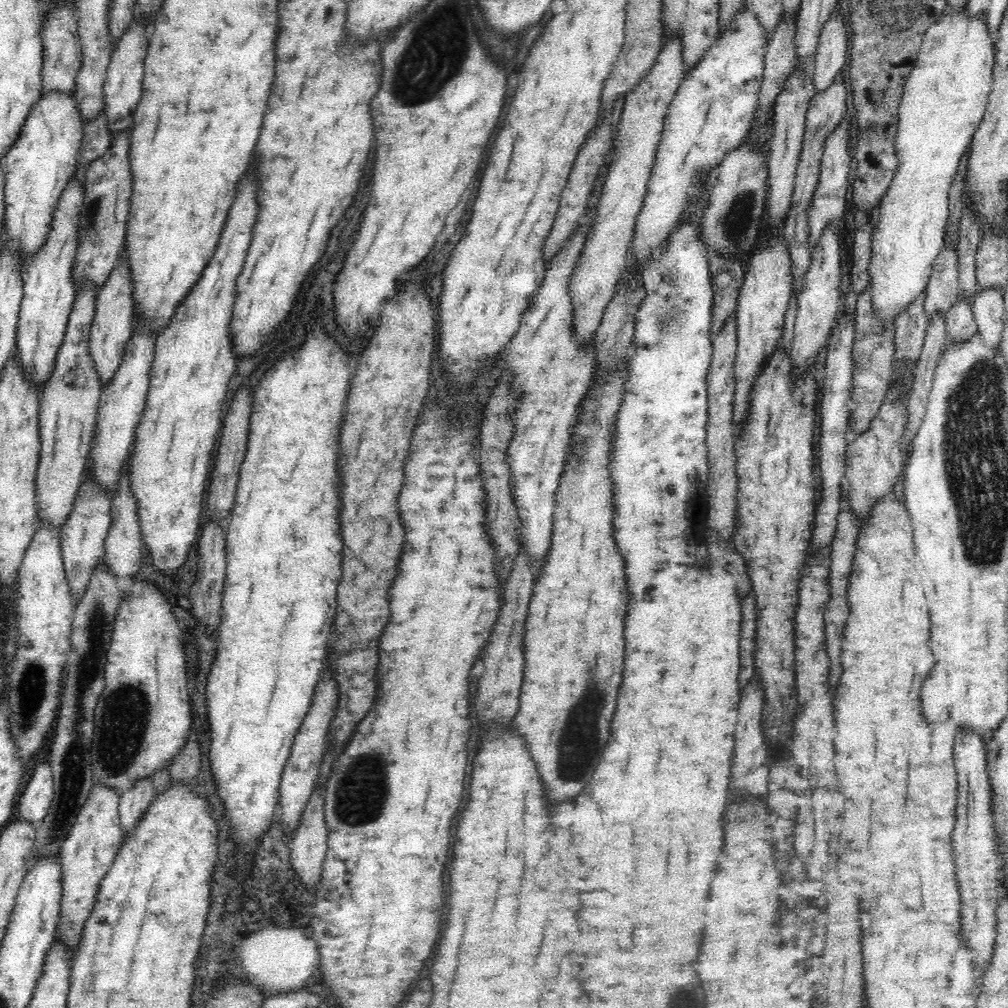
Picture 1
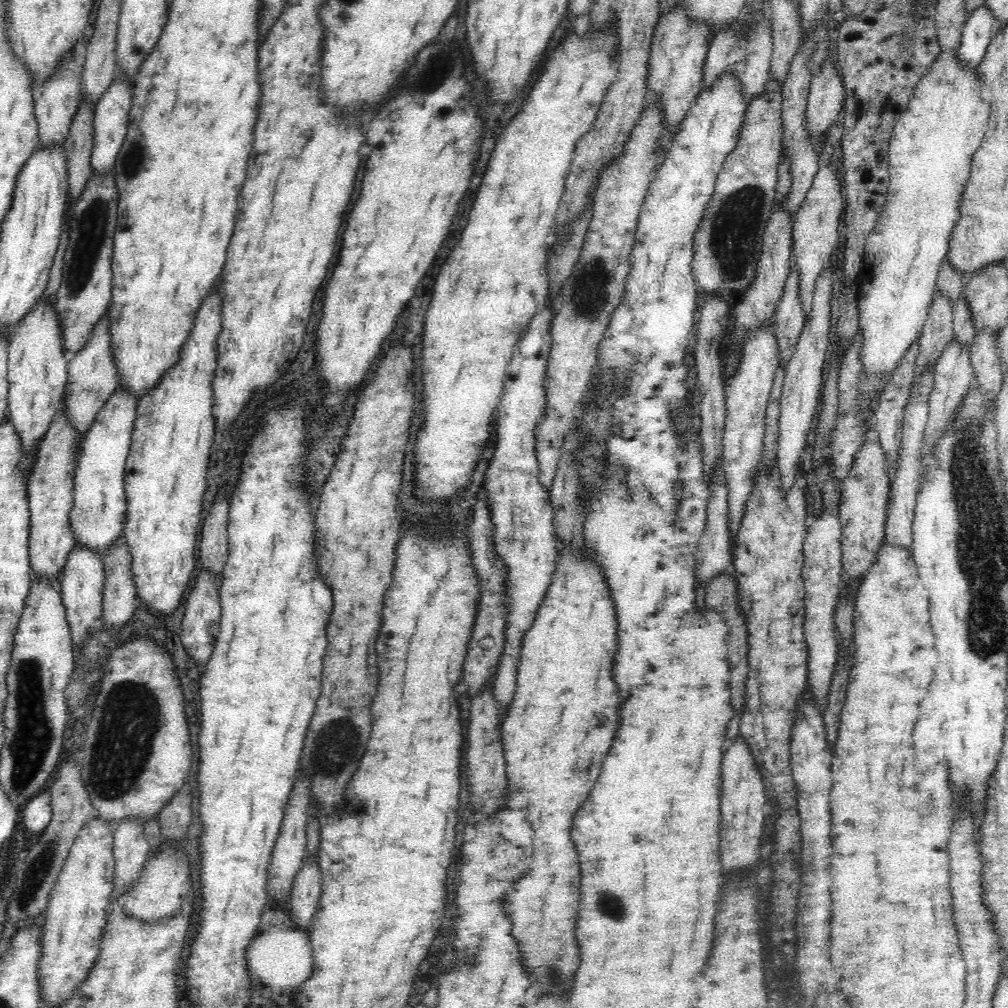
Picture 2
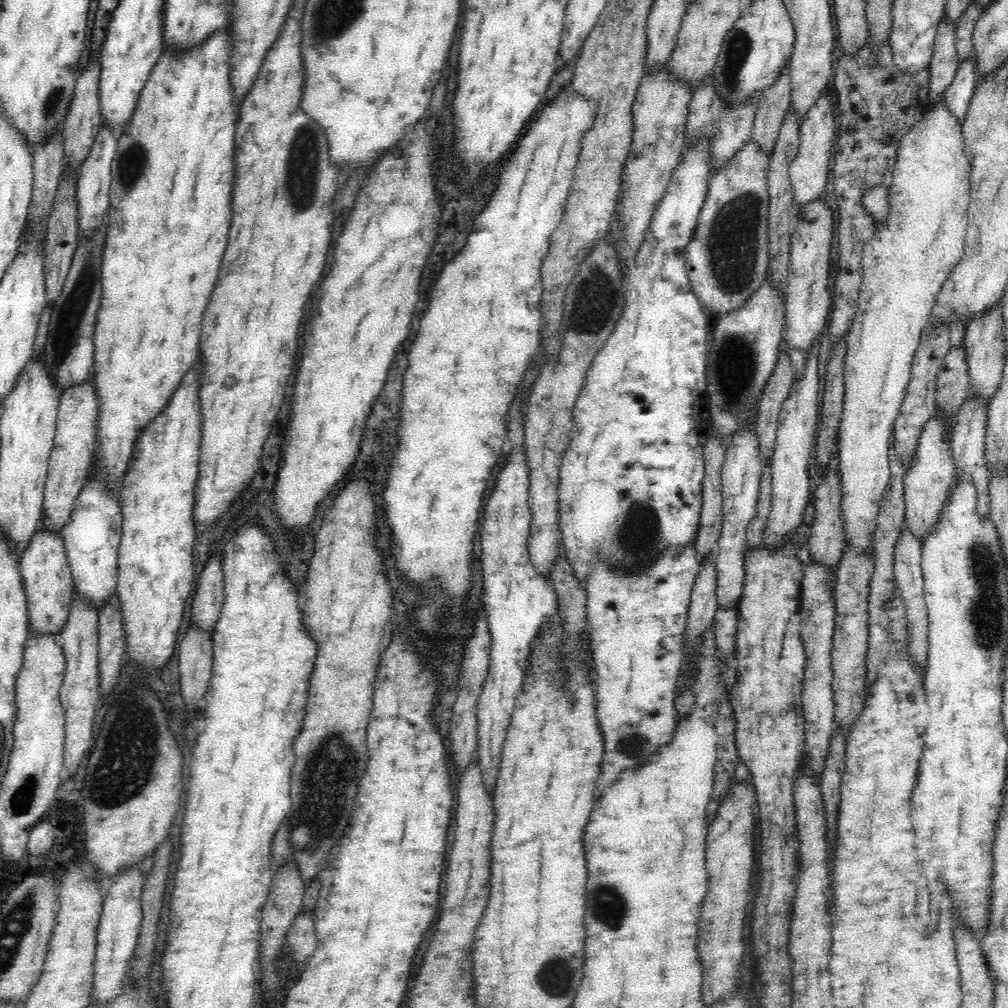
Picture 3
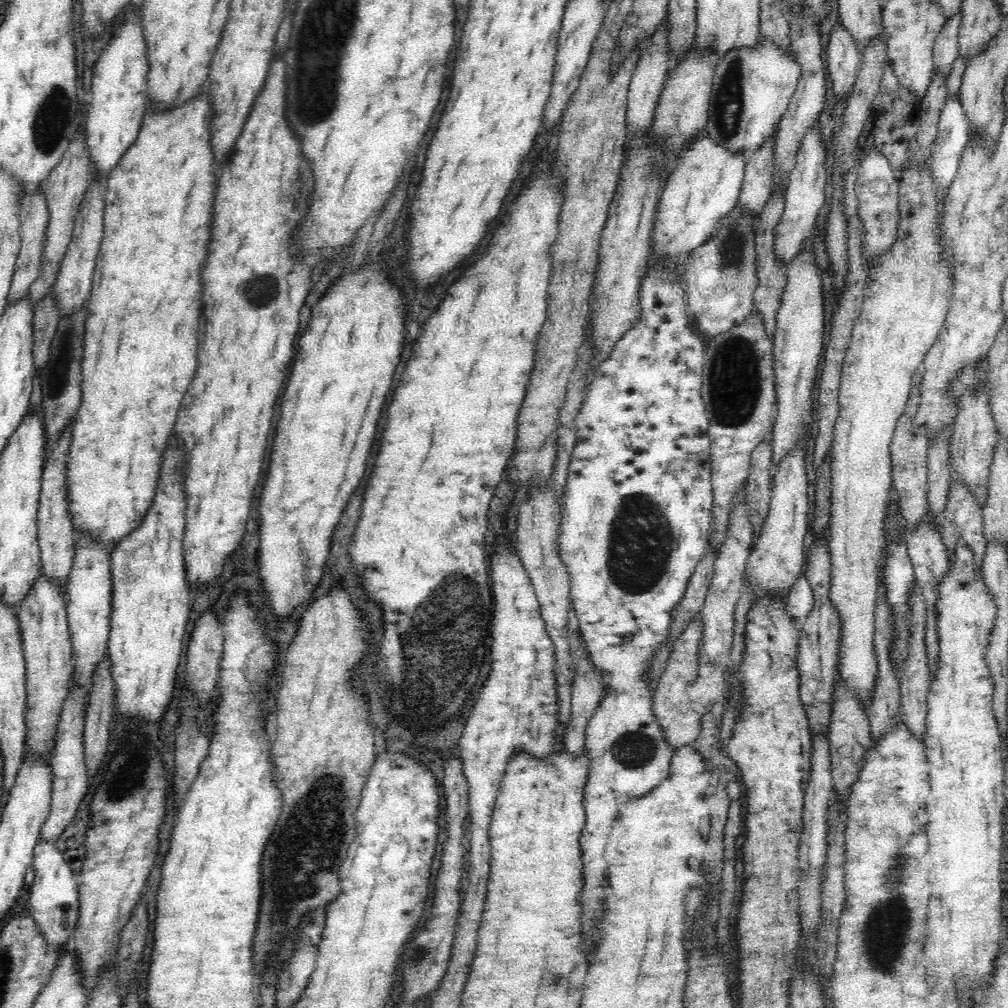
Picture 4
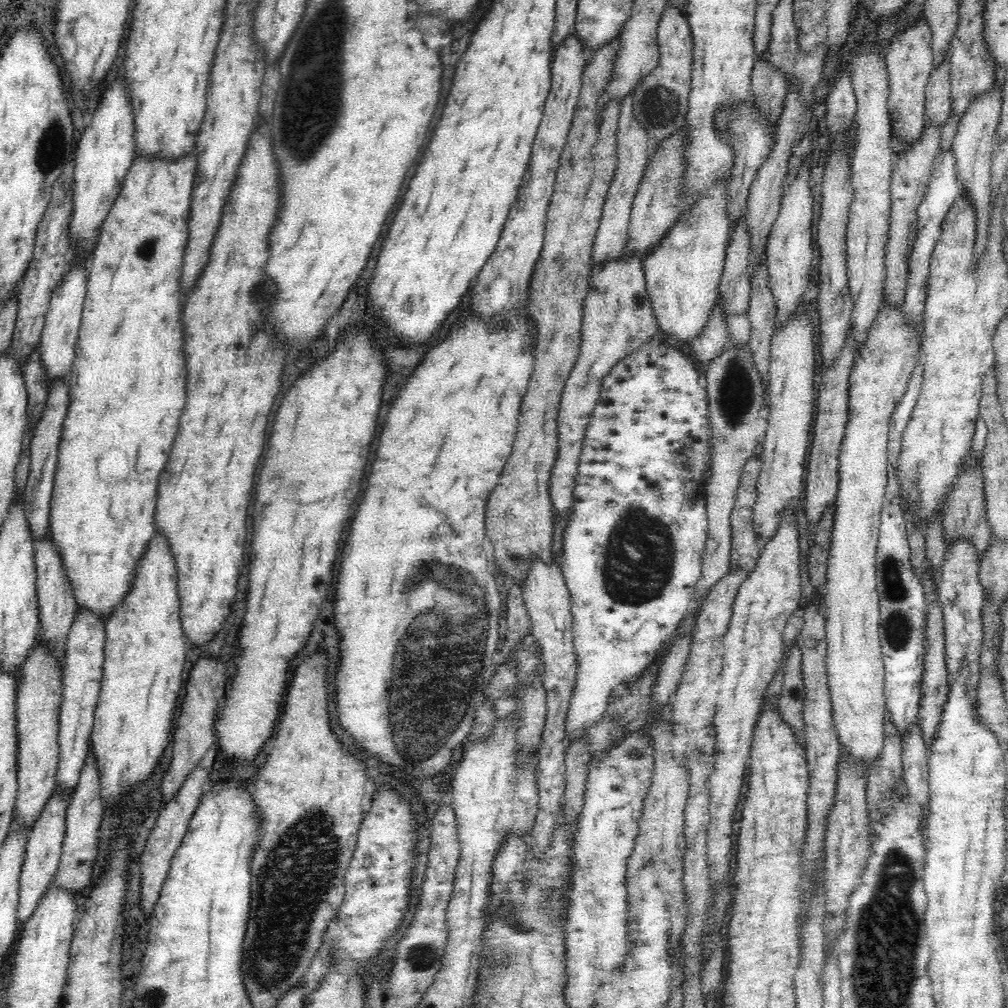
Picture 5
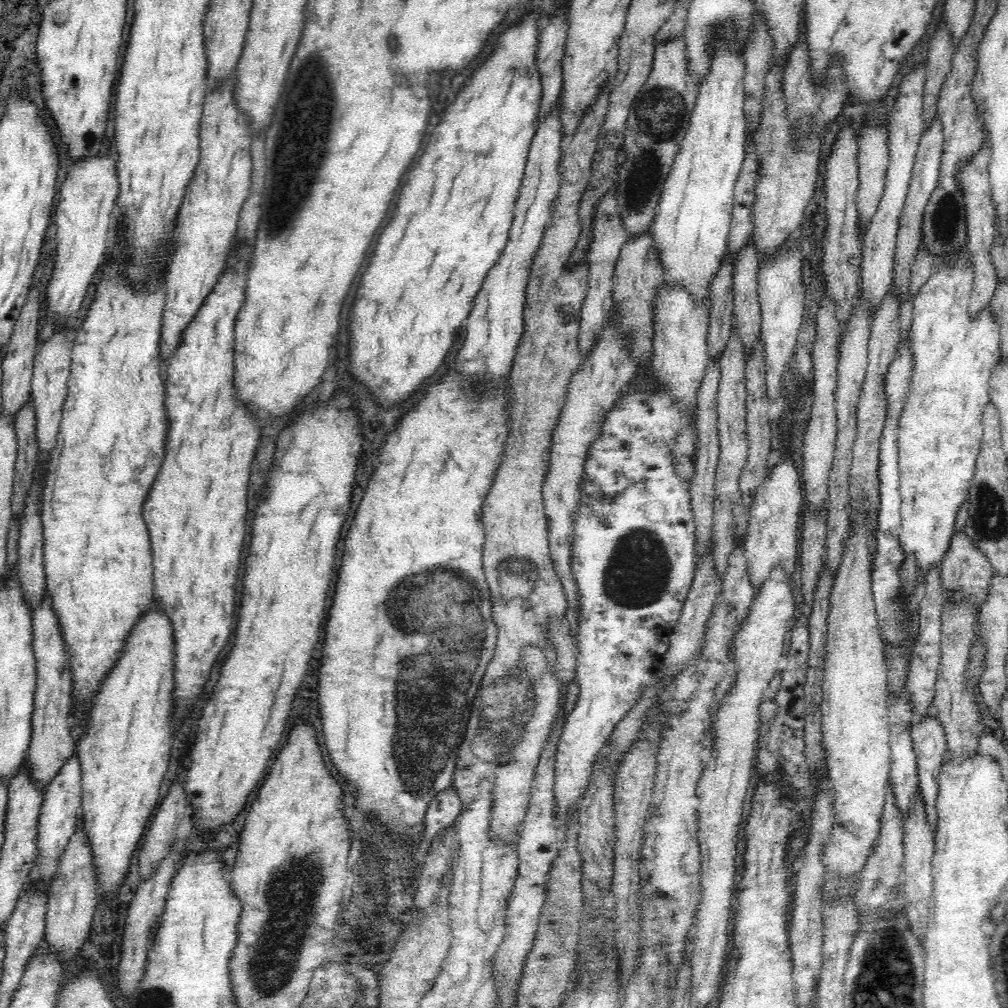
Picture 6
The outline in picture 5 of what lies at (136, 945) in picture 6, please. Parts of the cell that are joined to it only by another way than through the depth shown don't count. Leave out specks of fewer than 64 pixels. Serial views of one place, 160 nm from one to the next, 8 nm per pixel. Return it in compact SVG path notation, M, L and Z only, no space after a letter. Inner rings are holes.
M200 763L194 765L186 780L183 780L178 792L171 796L171 799L167 802L168 804L160 811L156 826L152 830L152 834L149 834L150 838L147 838L145 842L141 854L142 858L140 858L140 866L142 866L142 908L144 908L146 916L150 916L150 912L153 911L156 901L159 899L163 882L166 880L168 869L171 867L171 860L176 849L182 844L184 835L187 834L188 821L194 816L208 783L208 770L202 767Z

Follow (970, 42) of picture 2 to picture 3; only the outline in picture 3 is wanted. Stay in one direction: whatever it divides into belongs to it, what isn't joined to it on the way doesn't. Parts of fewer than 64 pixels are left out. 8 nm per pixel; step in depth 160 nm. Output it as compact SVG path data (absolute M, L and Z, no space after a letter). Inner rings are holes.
M972 51L964 62L959 64L954 80L947 86L943 96L946 107L960 123L966 118L967 108L976 88L976 63Z

